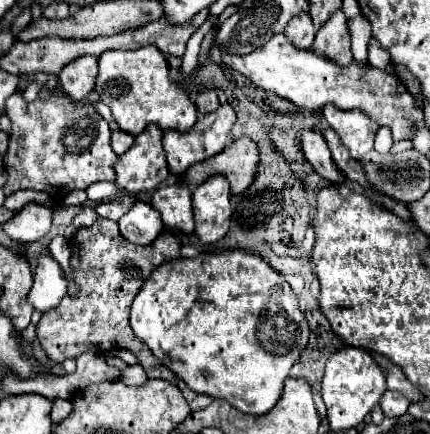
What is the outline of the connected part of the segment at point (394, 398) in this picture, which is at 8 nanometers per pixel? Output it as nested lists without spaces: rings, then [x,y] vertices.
[[[385,391],[385,395],[381,397],[379,405],[381,405],[385,417],[399,417],[399,415],[407,413],[409,401],[397,391]]]

